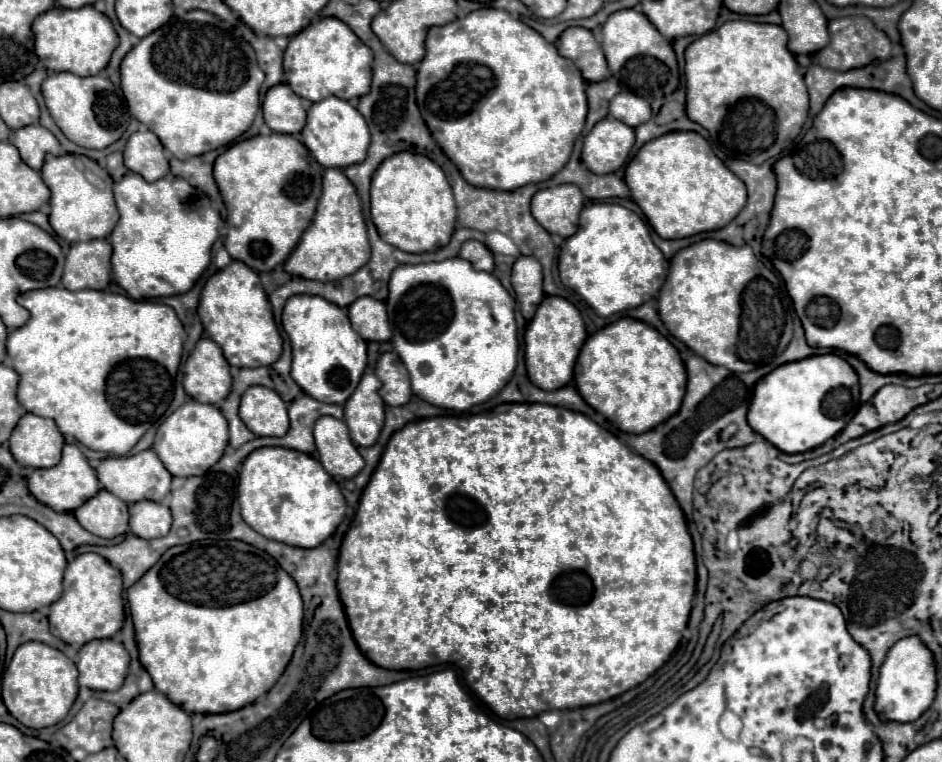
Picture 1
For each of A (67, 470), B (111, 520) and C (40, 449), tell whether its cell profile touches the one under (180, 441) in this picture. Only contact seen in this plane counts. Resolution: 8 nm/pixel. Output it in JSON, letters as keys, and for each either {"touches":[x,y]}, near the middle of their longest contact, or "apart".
{"A":"apart","B":"apart","C":"apart"}

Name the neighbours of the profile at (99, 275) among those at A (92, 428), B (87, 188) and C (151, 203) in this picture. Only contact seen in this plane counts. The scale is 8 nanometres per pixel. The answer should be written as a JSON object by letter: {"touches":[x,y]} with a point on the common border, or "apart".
{"A":{"touches":[82,289]},"B":{"touches":[88,241]},"C":{"touches":[110,259]}}

